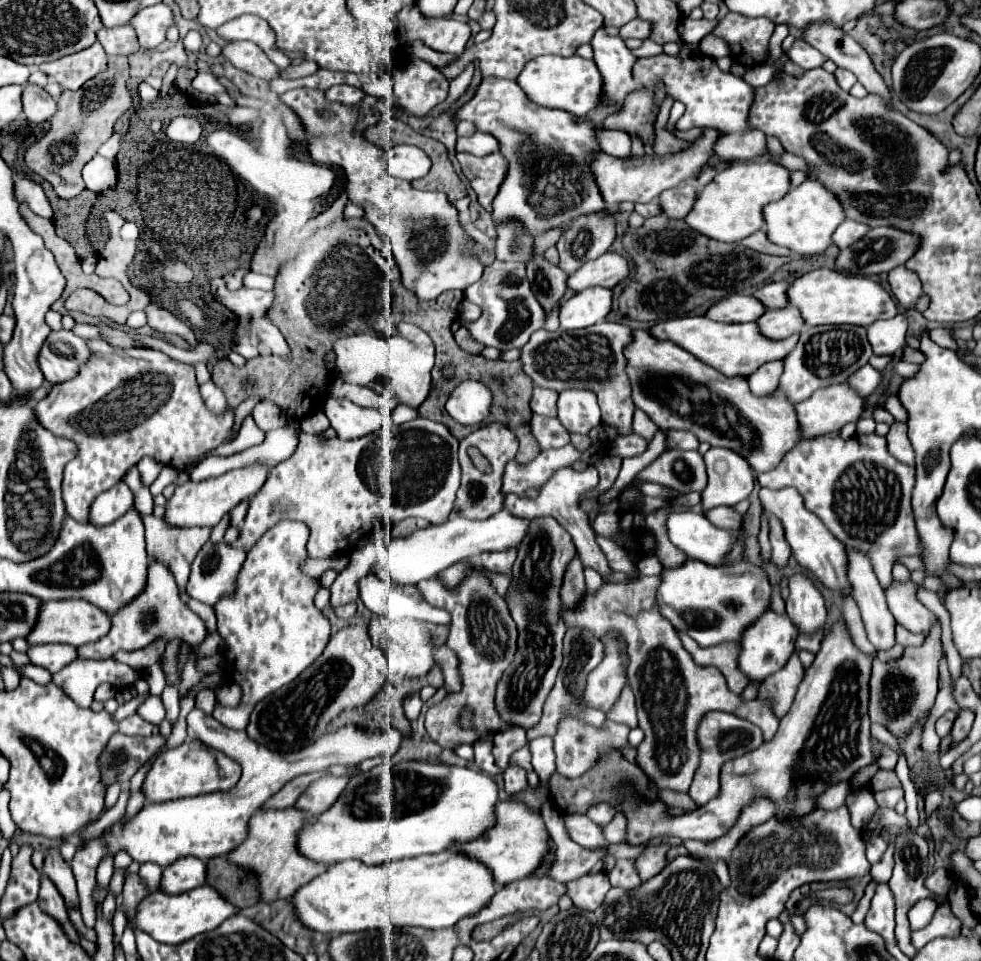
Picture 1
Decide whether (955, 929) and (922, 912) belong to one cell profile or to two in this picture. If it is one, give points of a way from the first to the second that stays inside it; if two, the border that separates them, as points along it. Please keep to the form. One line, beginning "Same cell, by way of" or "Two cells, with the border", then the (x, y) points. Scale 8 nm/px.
Two cells, with the border (912, 932), (922, 929), (923, 927), (926, 927), (931, 922), (931, 919), (933, 918), (935, 911), (937, 910), (938, 904)

